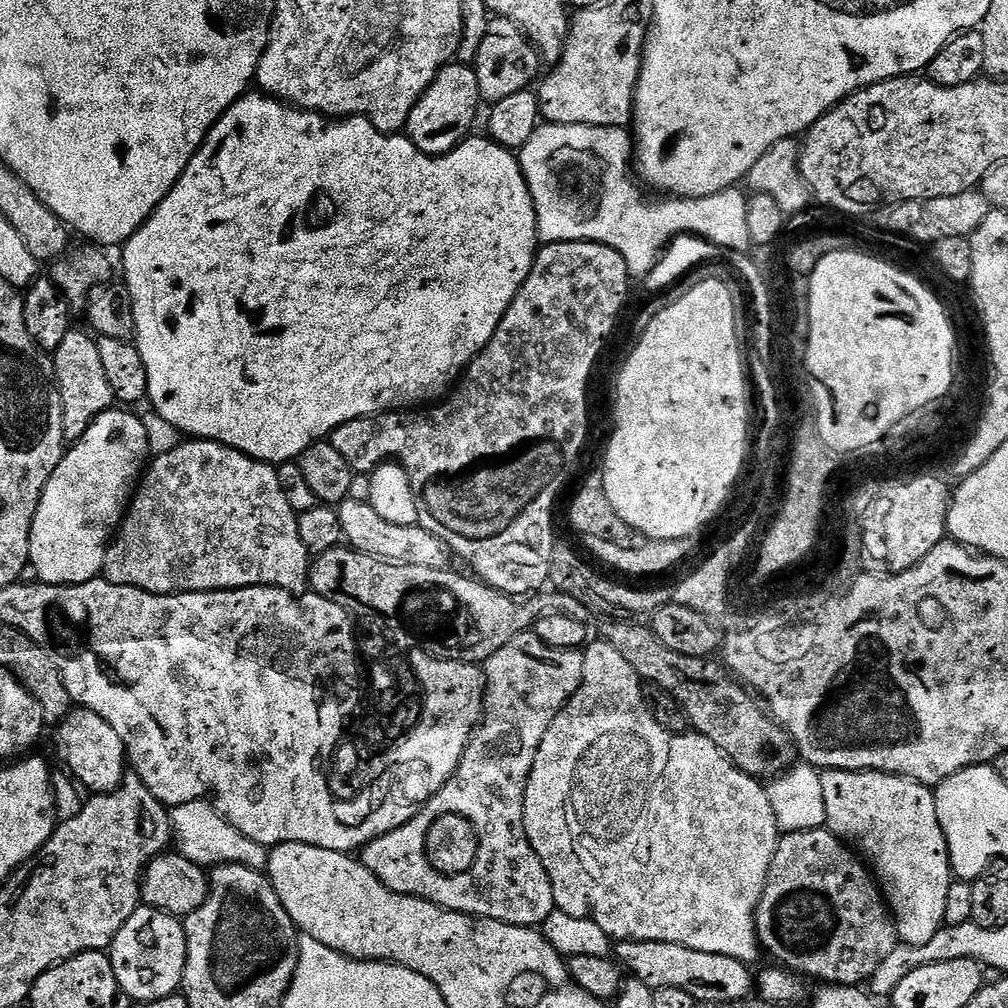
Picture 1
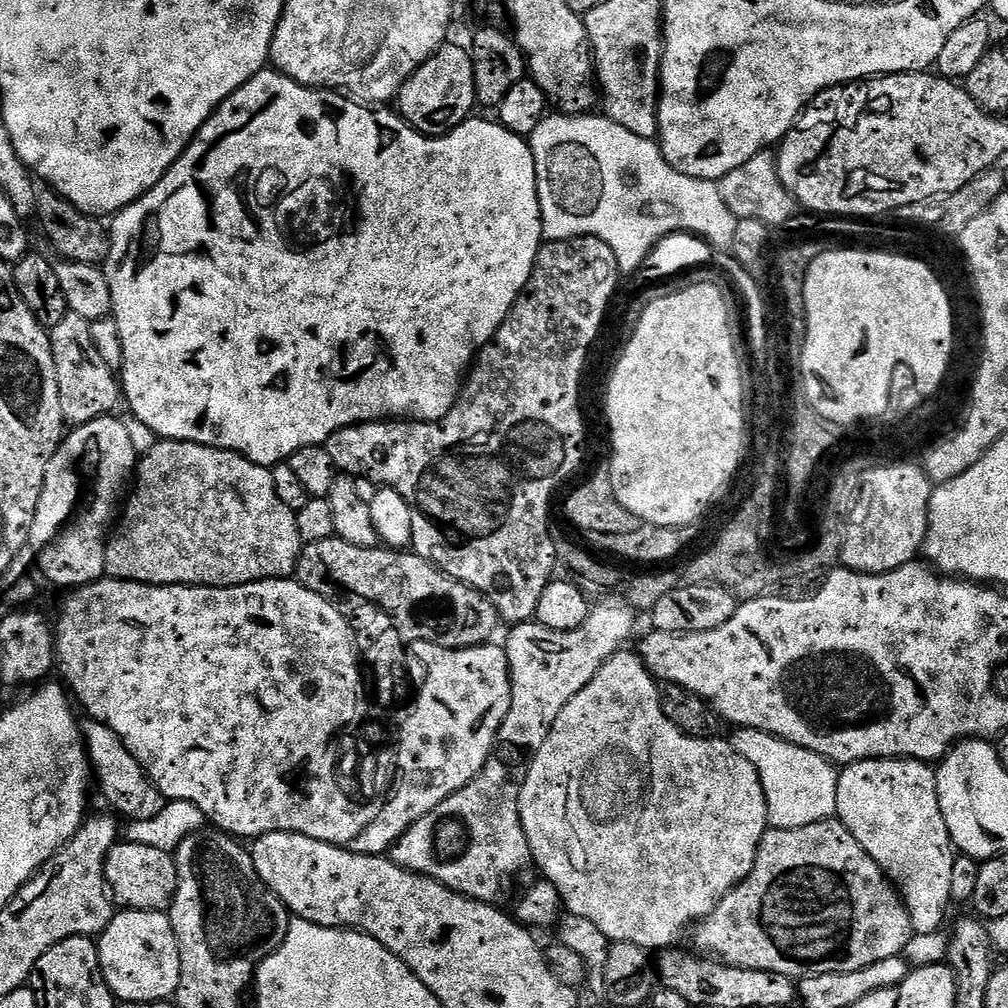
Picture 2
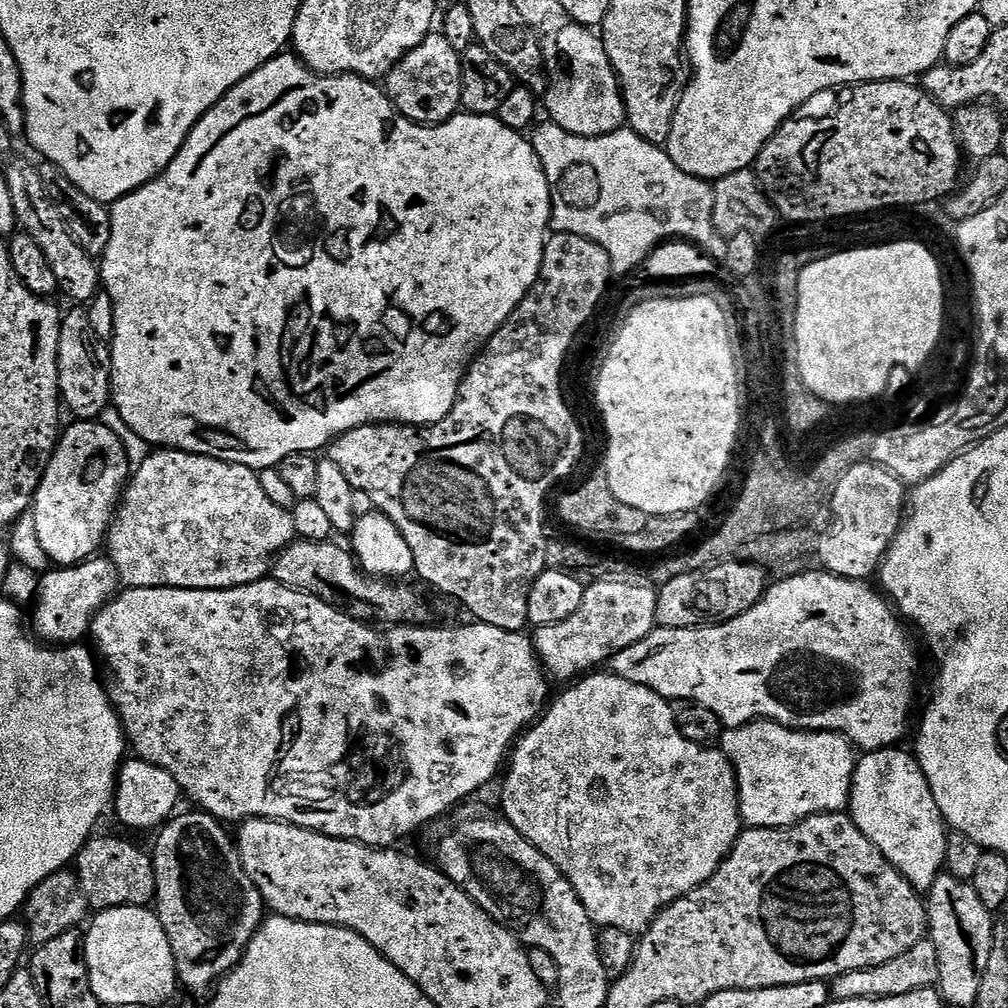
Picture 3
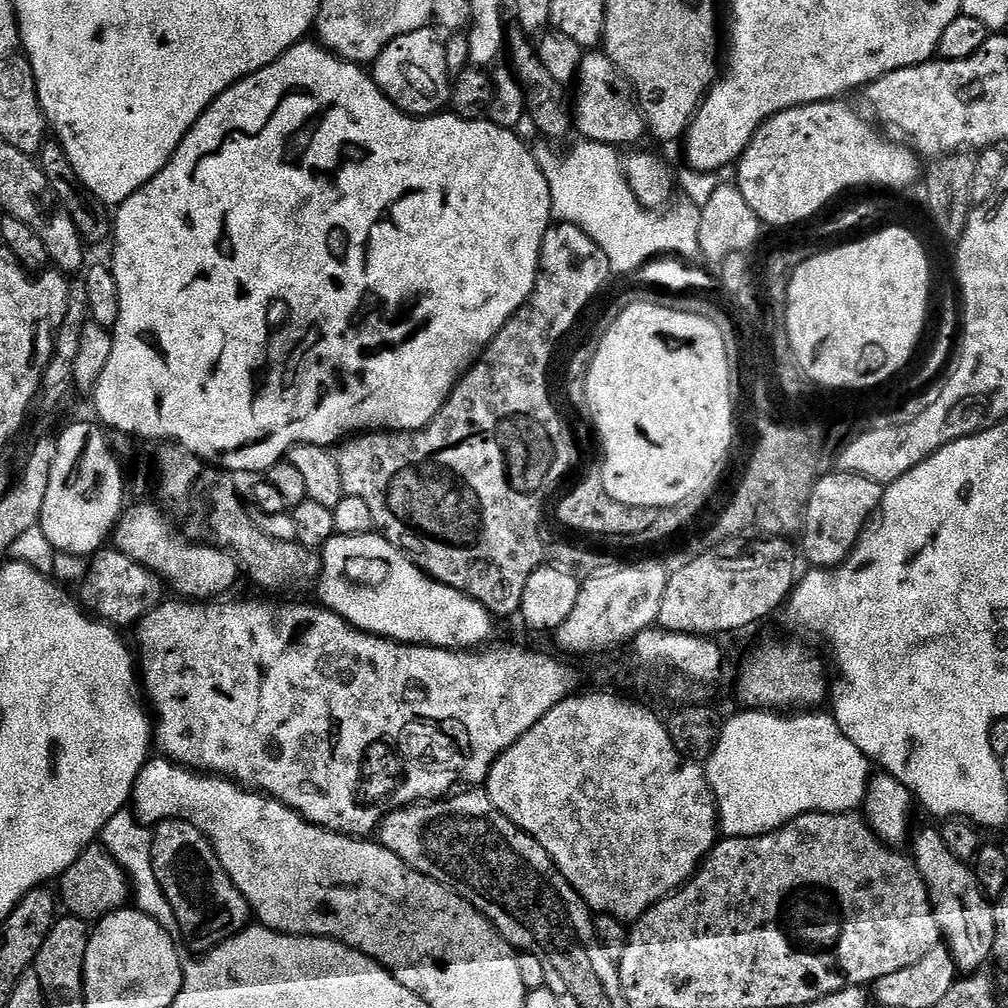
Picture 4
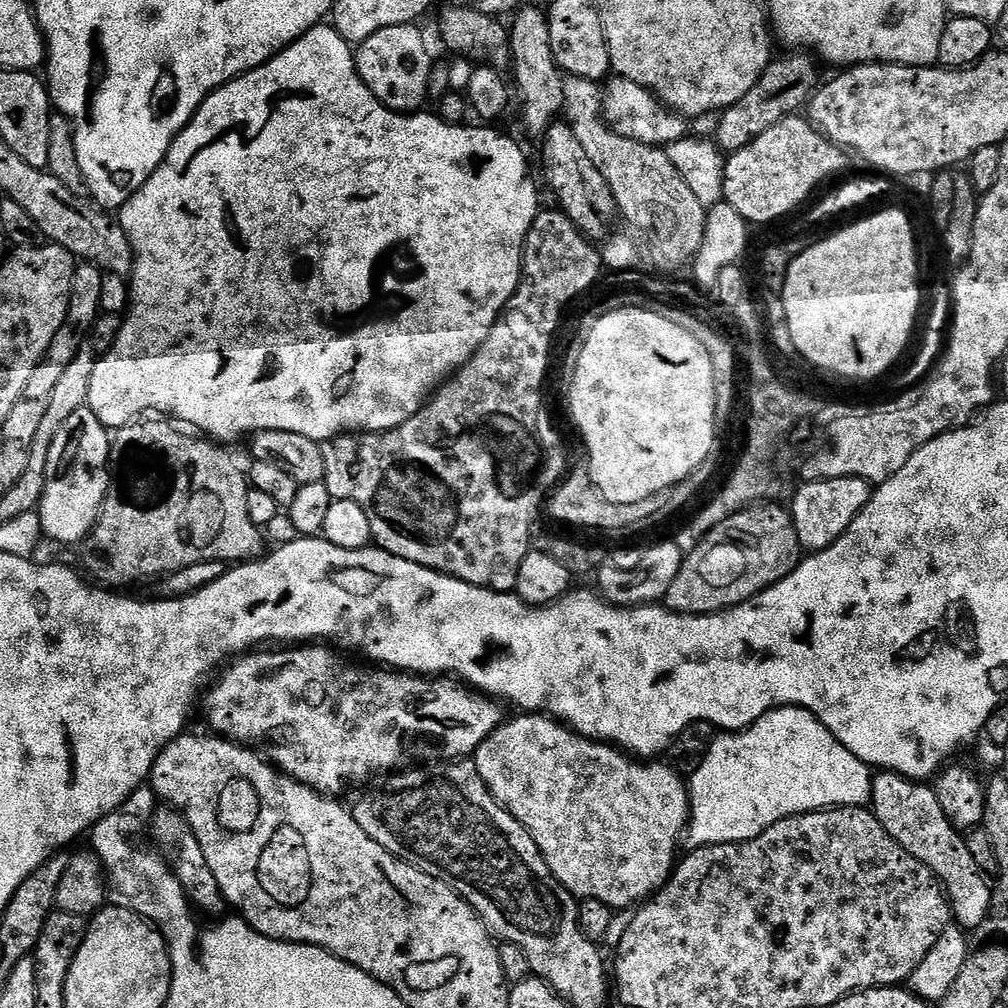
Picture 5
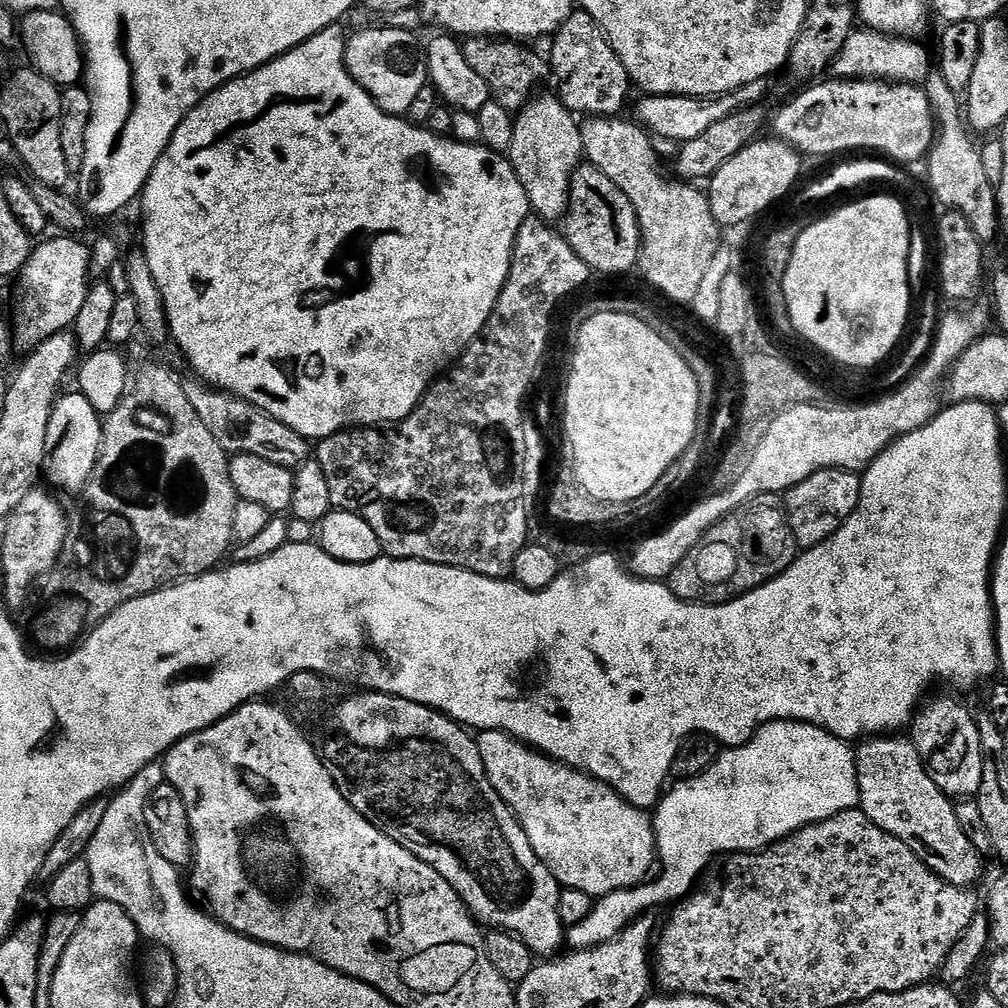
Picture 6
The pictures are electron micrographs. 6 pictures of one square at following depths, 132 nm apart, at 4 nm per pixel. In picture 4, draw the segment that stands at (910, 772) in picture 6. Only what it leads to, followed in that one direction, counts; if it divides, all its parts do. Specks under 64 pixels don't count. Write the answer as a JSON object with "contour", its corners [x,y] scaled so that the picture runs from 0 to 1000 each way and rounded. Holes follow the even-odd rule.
{"contour":[[[932,820],[917,821],[906,828],[904,852],[913,864],[914,871],[921,876],[925,902],[929,904],[936,936],[940,938],[948,952],[948,961],[953,967],[964,967],[973,963],[984,950],[987,907],[985,896],[974,884],[968,866],[957,854],[946,851],[935,835]]]}

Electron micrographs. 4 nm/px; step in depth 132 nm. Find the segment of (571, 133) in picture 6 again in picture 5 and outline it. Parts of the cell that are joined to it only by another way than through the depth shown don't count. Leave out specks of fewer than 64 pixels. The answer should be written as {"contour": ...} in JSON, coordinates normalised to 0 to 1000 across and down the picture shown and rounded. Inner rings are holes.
{"contour":[[[517,7],[511,13],[512,21],[506,24],[508,34],[508,62],[512,67],[512,83],[514,99],[520,102],[520,123],[524,131],[532,137],[539,136],[547,123],[553,122],[560,110],[560,77],[550,58],[550,50],[546,50],[546,26],[544,14],[539,7]]]}

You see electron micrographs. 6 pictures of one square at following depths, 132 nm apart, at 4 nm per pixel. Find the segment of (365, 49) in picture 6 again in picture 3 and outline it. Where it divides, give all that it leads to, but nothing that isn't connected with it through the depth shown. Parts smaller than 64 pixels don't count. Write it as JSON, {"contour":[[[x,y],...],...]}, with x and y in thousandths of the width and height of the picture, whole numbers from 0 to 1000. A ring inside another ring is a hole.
{"contour":[[[427,34],[418,44],[411,46],[391,65],[383,77],[383,95],[390,106],[413,123],[428,125],[441,123],[446,116],[457,110],[458,93],[457,53],[451,52],[438,34]]]}

